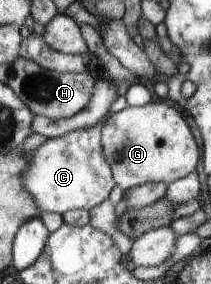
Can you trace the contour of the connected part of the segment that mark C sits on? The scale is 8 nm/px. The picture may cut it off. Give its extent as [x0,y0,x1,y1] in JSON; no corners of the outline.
[24,120,118,215]

